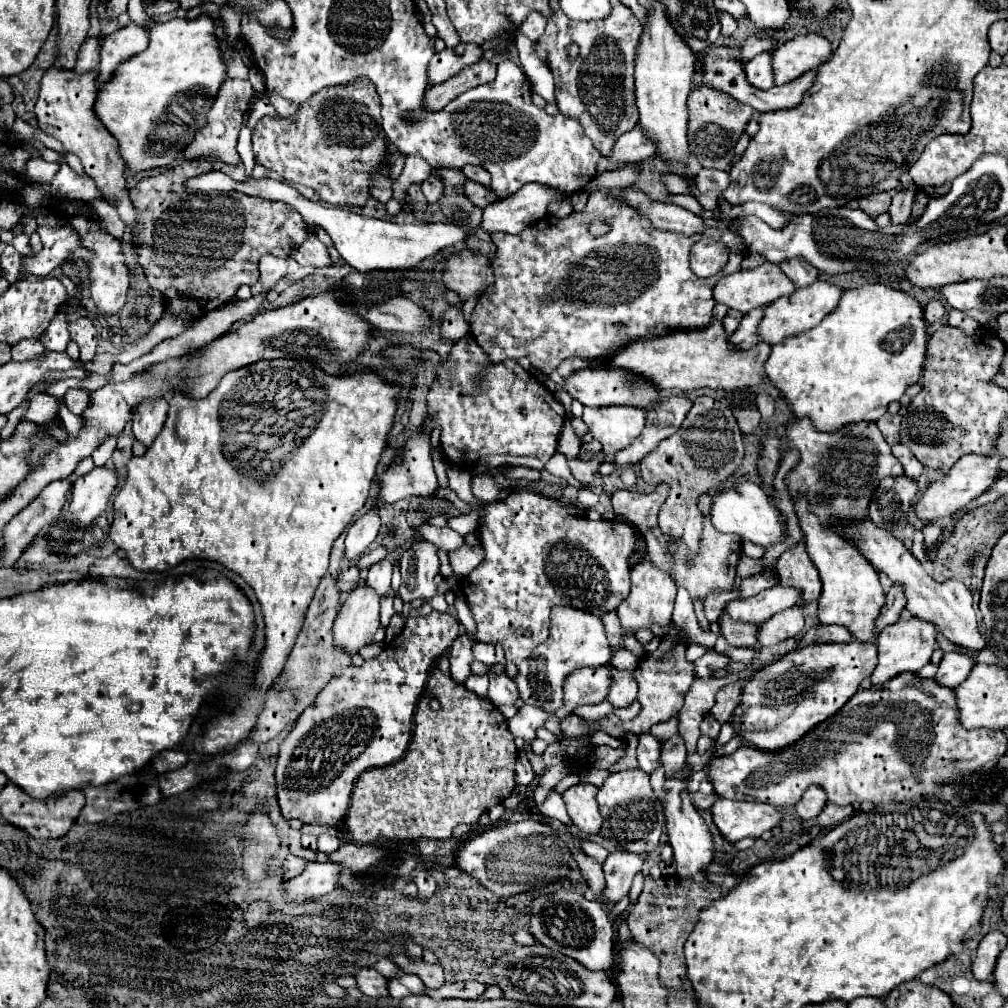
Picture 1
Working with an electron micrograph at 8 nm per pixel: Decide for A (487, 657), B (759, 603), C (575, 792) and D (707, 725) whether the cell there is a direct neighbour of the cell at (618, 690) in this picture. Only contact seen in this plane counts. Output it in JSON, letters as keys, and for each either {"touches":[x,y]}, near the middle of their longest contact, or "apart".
{"A":"apart","B":"apart","C":"apart","D":"apart"}

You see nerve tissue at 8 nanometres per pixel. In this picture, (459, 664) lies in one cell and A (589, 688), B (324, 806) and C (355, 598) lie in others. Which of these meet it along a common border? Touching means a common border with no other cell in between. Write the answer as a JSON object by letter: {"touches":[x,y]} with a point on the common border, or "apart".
{"A":"apart","B":{"touches":[453,642]},"C":"apart"}

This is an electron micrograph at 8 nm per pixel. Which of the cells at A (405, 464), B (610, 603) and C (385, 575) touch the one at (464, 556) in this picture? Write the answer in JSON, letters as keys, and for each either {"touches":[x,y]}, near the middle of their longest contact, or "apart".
{"A":"apart","B":{"touches":[479,564]},"C":"apart"}

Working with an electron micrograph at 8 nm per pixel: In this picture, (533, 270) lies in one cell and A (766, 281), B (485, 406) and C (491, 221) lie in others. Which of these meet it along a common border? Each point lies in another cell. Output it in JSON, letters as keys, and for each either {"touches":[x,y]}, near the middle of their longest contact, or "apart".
{"A":{"touches":[712,292]},"B":{"touches":[487,352]},"C":{"touches":[521,230]}}

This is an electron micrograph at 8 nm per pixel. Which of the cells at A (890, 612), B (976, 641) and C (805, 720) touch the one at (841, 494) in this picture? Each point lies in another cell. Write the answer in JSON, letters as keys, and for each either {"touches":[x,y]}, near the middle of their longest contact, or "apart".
{"A":{"touches":[879,614]},"B":{"touches":[859,549]},"C":{"touches":[863,641]}}

